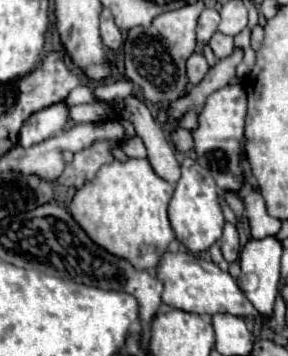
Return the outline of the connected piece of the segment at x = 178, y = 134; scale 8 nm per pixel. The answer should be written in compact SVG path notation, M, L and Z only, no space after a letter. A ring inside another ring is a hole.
M176 127L176 129L172 131L170 141L174 143L174 147L176 147L180 153L188 153L188 151L192 149L192 145L194 145L190 131L188 131L188 129L182 129L182 127Z

